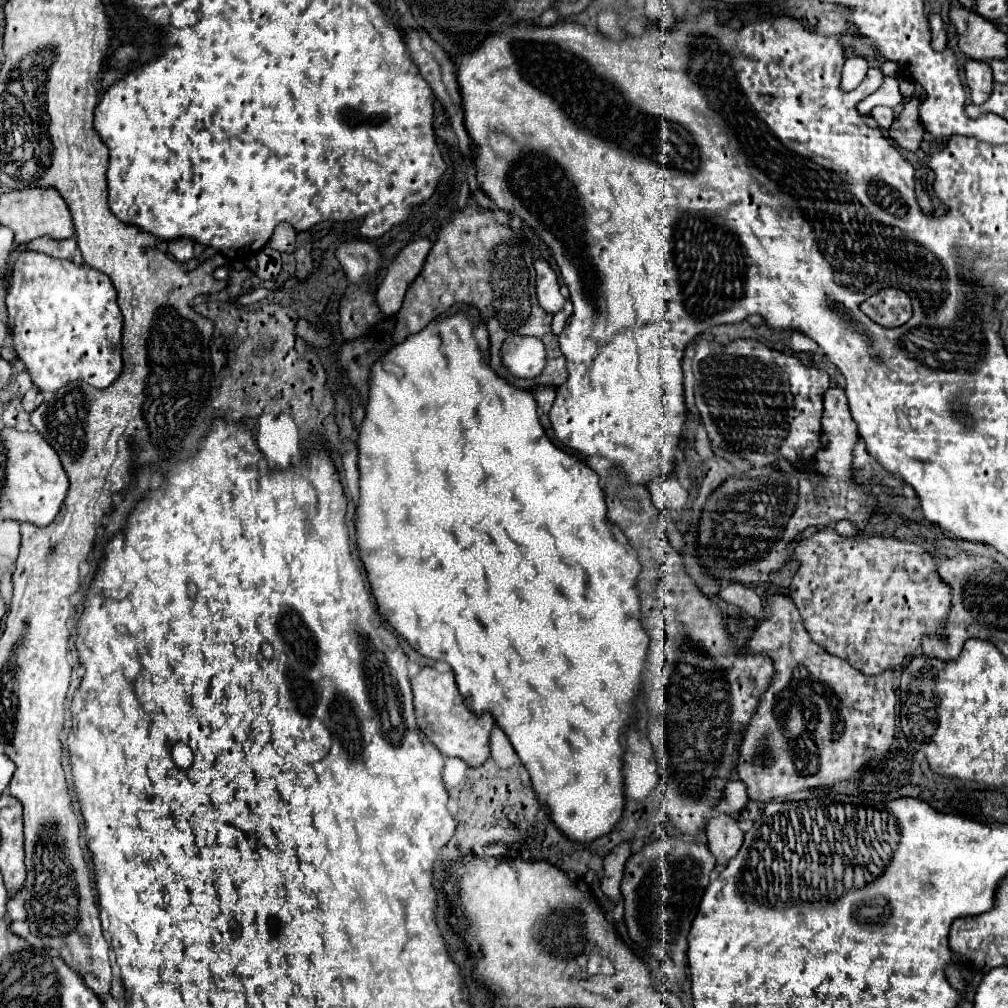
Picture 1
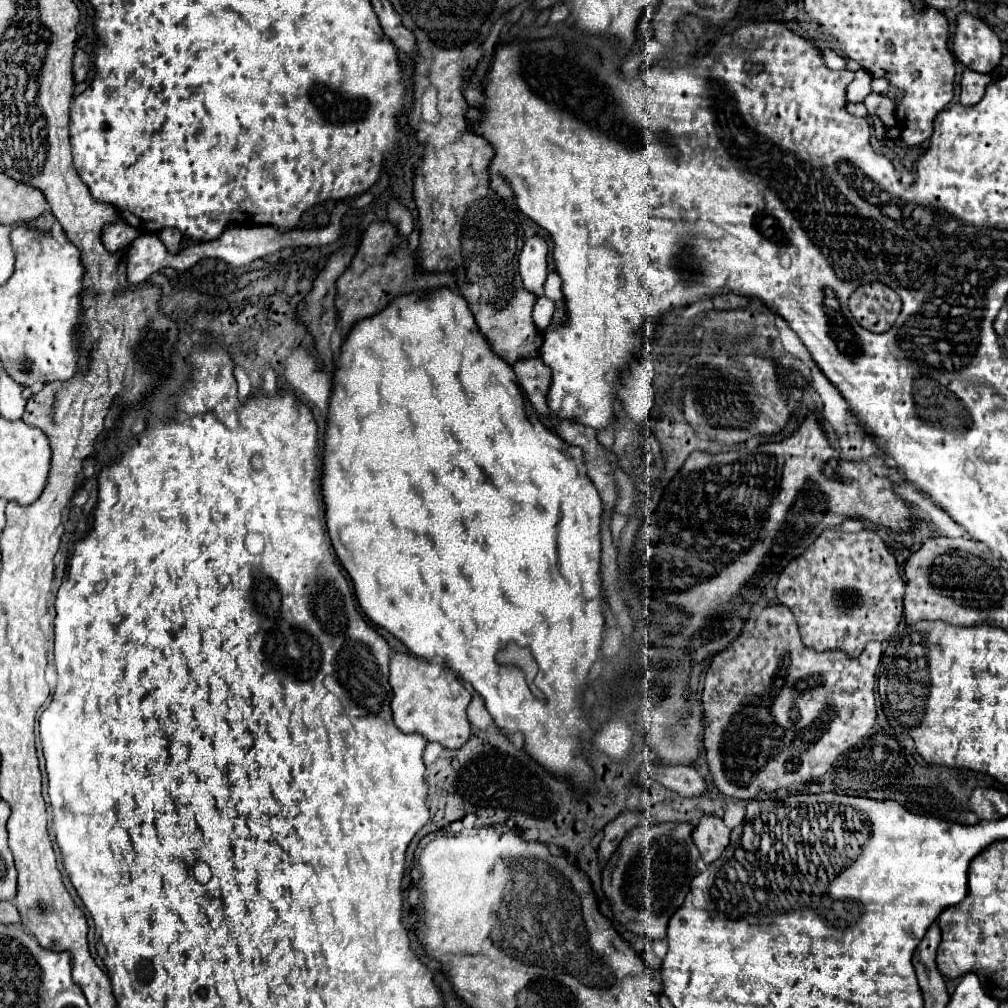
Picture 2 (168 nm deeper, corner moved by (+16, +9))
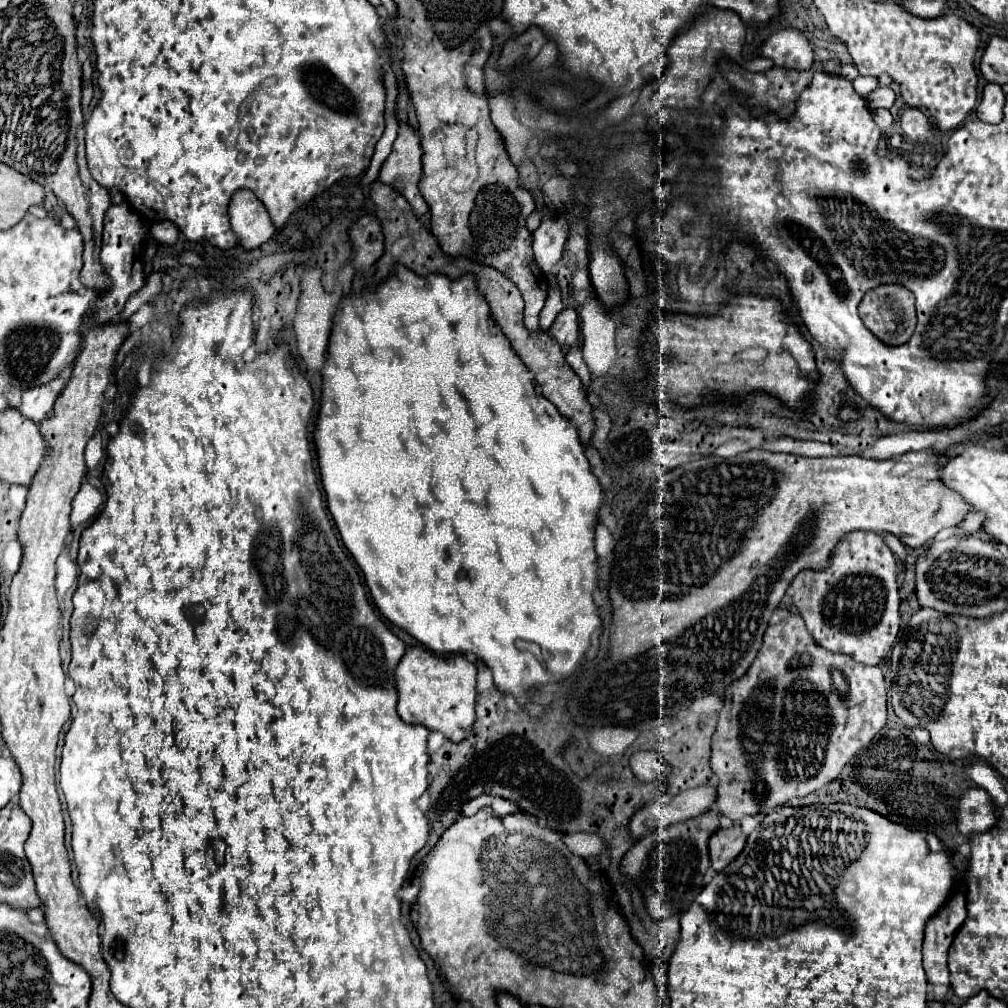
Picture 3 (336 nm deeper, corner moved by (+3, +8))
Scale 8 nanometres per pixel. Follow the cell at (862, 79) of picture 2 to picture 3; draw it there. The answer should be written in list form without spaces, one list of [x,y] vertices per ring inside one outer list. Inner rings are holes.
[[[859,76],[859,78],[853,80],[853,88],[855,88],[857,94],[863,96],[863,98],[865,98],[867,94],[871,94],[877,86],[879,86],[879,80],[877,80],[875,76]]]

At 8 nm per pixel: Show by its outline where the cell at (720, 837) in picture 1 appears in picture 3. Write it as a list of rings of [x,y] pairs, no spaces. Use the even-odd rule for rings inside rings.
[[[735,824],[729,828],[719,828],[711,840],[709,840],[709,850],[711,850],[711,866],[721,872],[745,846],[747,836],[743,830]]]

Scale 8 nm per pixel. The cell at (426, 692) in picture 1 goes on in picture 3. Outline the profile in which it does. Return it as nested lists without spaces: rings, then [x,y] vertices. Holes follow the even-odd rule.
[[[421,646],[409,648],[395,670],[395,680],[399,690],[397,712],[407,724],[423,724],[429,730],[443,732],[451,742],[471,736],[477,702],[477,666],[465,656],[437,656]]]

